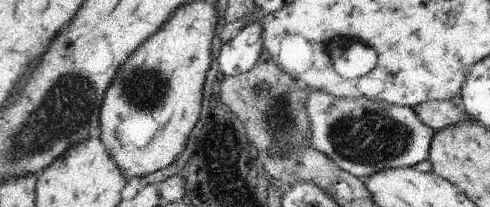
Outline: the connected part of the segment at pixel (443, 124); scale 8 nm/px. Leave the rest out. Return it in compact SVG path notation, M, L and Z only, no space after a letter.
M451 100L424 102L413 109L417 111L418 118L426 123L426 126L433 127L436 132L471 118L461 105Z

